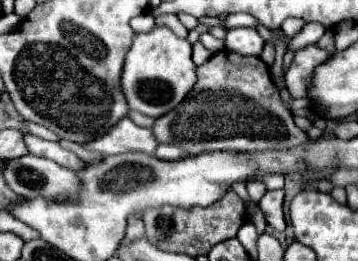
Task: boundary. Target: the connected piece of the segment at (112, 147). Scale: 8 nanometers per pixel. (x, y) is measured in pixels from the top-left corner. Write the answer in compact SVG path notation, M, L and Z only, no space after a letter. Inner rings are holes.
M122 118L114 130L102 134L98 140L84 144L86 150L100 154L124 154L124 152L146 152L154 154L158 142L148 128L136 126L130 118Z

